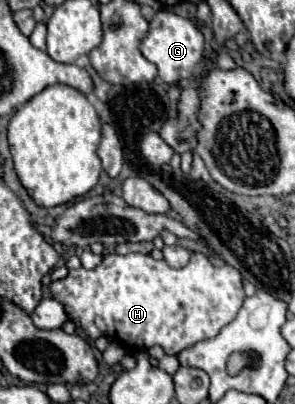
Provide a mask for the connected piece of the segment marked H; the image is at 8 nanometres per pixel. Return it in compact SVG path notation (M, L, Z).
M130 253L130 255L104 255L102 263L86 271L84 267L74 269L66 275L66 279L50 283L52 297L64 305L70 319L78 319L82 329L92 337L106 335L114 341L120 341L126 347L148 349L152 345L160 345L166 355L178 355L182 349L218 335L218 331L228 325L244 301L242 289L242 275L238 269L224 265L214 267L206 255L194 253L190 263L180 269L172 269L164 259L156 261L150 255Z

